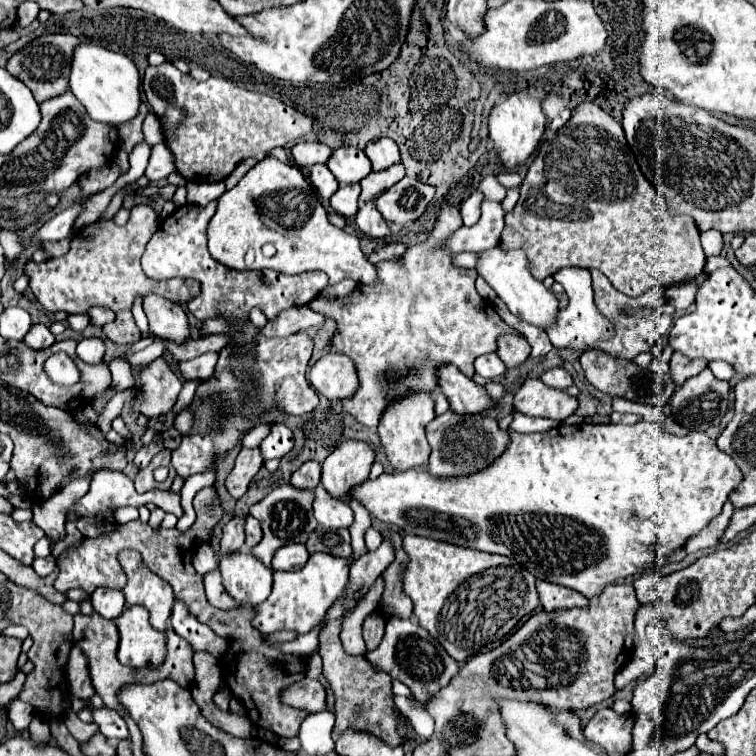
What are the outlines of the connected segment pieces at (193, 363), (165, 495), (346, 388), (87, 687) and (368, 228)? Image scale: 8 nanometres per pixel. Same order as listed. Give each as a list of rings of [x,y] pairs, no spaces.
[[[204,353],[196,359],[182,361],[180,363],[180,373],[186,381],[206,381],[214,375],[214,365],[216,365],[218,355],[216,353]]]
[[[152,491],[152,493],[150,493],[150,501],[156,507],[160,507],[162,511],[172,513],[176,517],[180,517],[184,513],[184,509],[180,507],[180,493],[172,493],[172,491]]]
[[[340,353],[322,355],[310,369],[312,387],[328,399],[352,397],[358,389],[358,377],[354,361]]]
[[[76,645],[72,647],[72,651],[68,655],[66,679],[68,679],[72,695],[76,695],[80,699],[90,699],[95,694],[92,681],[90,681],[90,673],[88,673],[88,659],[84,657],[82,649]]]
[[[366,203],[358,209],[356,225],[364,235],[368,235],[372,239],[384,239],[390,235],[388,223],[384,221],[384,217],[380,215],[380,211],[376,209],[374,203]]]

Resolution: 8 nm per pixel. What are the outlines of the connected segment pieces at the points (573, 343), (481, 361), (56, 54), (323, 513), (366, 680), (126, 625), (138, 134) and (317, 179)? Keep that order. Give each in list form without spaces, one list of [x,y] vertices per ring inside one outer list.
[[[576,267],[564,268],[556,272],[553,278],[563,286],[569,298],[569,303],[562,311],[558,311],[556,323],[546,329],[550,343],[554,347],[572,347],[572,349],[580,349],[580,351],[590,351],[590,349],[594,349],[594,345],[600,339],[610,339],[614,335],[612,333],[614,327],[596,309],[592,281],[590,281],[590,271]]]
[[[488,353],[488,355],[478,357],[474,365],[476,365],[476,373],[486,379],[494,379],[506,371],[506,365],[500,361],[500,357],[496,353]]]
[[[46,33],[46,35],[32,39],[28,45],[24,45],[20,51],[16,51],[8,59],[8,65],[6,65],[8,73],[12,73],[16,79],[20,79],[20,81],[24,81],[24,85],[28,85],[28,89],[32,91],[32,95],[38,103],[68,91],[68,71],[70,71],[72,51],[78,45],[78,39],[74,35],[68,35],[70,45],[48,45],[52,35],[58,35],[58,33]]]
[[[318,485],[314,491],[314,517],[320,525],[330,529],[342,529],[354,523],[354,513],[346,501],[334,499],[322,485]]]
[[[342,618],[328,621],[328,627],[324,627],[318,635],[320,639],[320,657],[324,661],[324,677],[328,679],[334,695],[336,695],[336,725],[332,731],[332,737],[336,739],[342,731],[346,731],[348,727],[354,729],[366,729],[376,733],[384,743],[388,743],[390,747],[402,745],[406,741],[410,741],[412,737],[412,729],[406,725],[406,717],[404,717],[404,729],[406,733],[402,735],[398,725],[400,725],[400,717],[396,715],[396,705],[394,705],[394,693],[392,693],[392,679],[383,671],[374,669],[372,665],[368,665],[368,661],[364,657],[350,657],[344,653],[342,643],[340,643],[340,629]]]
[[[142,605],[128,607],[116,619],[120,631],[118,661],[122,665],[158,667],[166,657],[166,635],[156,631],[148,621],[148,611]]]
[[[142,99],[140,113],[132,121],[128,121],[128,125],[120,125],[118,127],[118,139],[120,139],[120,147],[122,149],[132,151],[136,143],[144,141],[144,137],[142,137],[142,121],[144,121],[146,115],[148,115],[148,103]]]
[[[314,165],[312,173],[310,173],[310,179],[324,199],[330,199],[338,189],[338,181],[326,165]]]

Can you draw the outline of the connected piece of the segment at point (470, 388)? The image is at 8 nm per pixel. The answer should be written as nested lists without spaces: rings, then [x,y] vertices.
[[[444,365],[438,371],[438,383],[440,391],[446,395],[450,403],[450,409],[458,415],[476,415],[496,405],[484,387],[476,385],[472,379],[462,375],[454,365]]]

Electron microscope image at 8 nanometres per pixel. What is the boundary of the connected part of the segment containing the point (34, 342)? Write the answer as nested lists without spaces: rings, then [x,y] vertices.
[[[32,325],[32,329],[26,333],[26,337],[24,337],[24,343],[28,345],[28,347],[32,347],[32,349],[46,349],[46,347],[50,347],[52,343],[54,343],[56,339],[54,339],[54,335],[50,333],[50,329],[46,327],[46,325]]]

